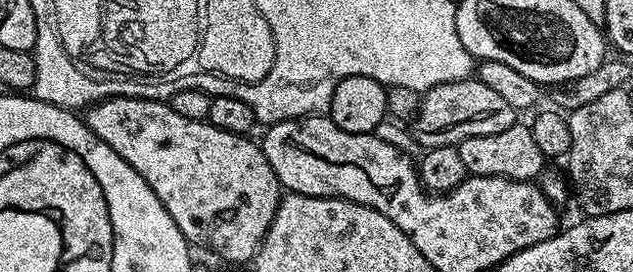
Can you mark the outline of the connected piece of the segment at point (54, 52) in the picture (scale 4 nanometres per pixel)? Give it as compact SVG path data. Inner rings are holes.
M40 24L37 28L37 44L32 51L34 63L36 64L36 80L32 96L40 99L42 102L50 103L53 106L60 107L68 112L78 112L89 109L107 98L118 97L122 90L126 90L126 98L141 98L142 86L145 86L147 79L112 76L109 82L96 80L80 69L76 68L77 64L67 53L65 53L61 44L59 44L55 35L55 27L48 24Z

